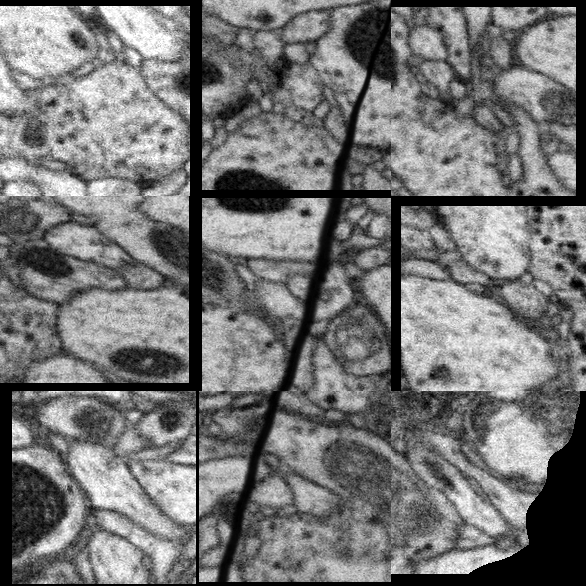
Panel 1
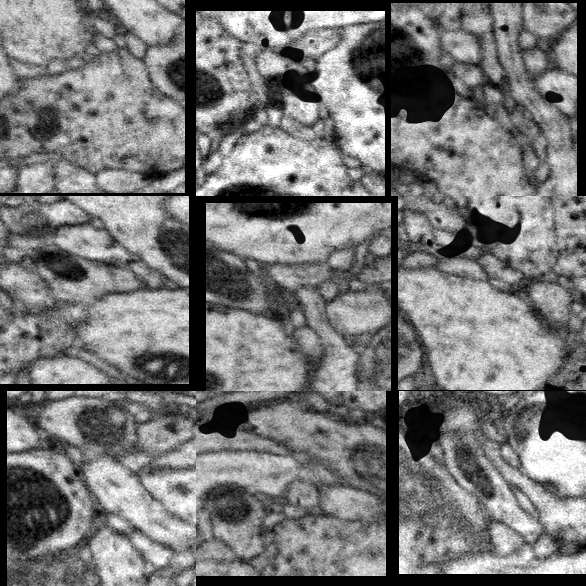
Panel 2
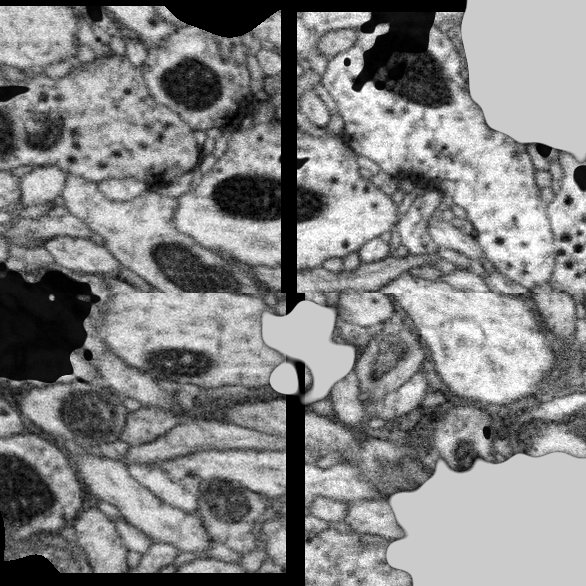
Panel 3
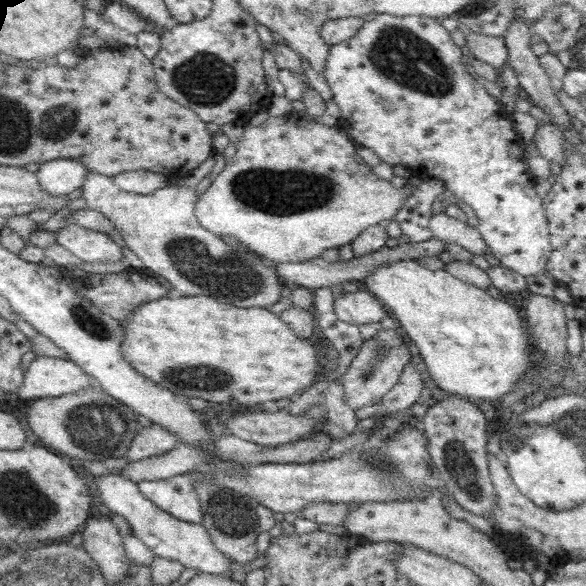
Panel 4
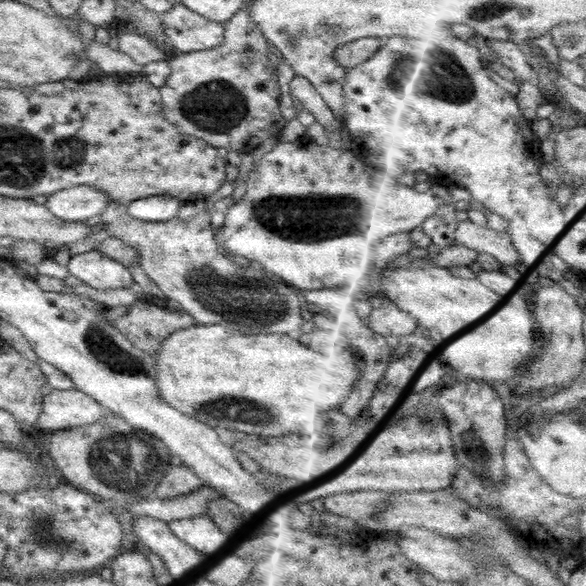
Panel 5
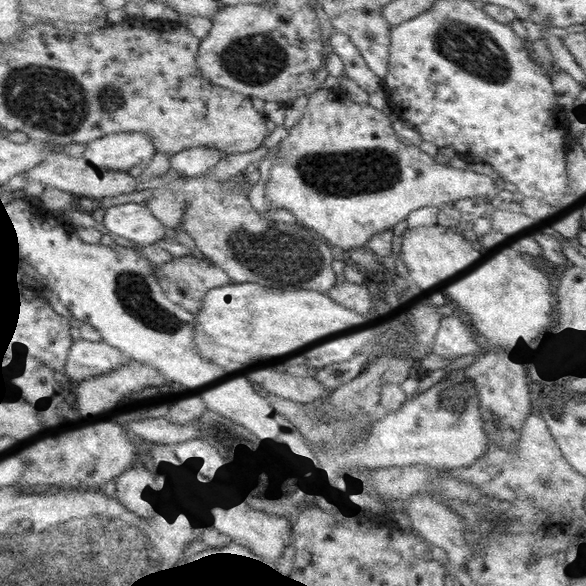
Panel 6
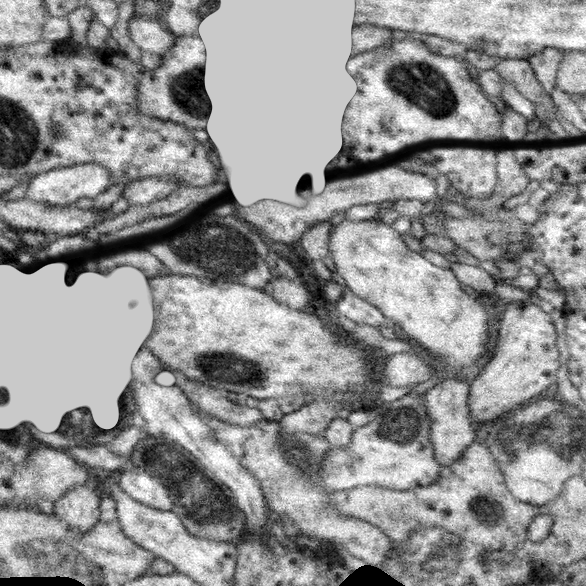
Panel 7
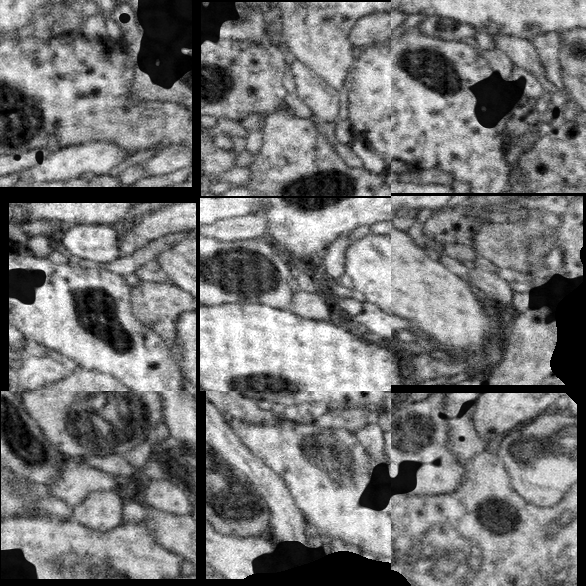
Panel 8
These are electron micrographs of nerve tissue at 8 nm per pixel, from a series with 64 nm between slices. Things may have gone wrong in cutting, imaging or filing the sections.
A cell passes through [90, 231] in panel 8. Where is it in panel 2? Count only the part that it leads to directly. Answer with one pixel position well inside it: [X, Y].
[82, 241]

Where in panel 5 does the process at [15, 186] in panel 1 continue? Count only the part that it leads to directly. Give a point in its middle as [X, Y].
[78, 204]

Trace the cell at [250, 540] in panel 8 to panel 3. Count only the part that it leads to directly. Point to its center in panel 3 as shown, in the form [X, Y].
[109, 480]

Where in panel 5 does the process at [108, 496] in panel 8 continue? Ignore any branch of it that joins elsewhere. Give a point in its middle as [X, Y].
[132, 572]

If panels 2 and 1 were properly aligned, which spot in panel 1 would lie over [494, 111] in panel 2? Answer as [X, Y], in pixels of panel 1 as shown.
[465, 109]

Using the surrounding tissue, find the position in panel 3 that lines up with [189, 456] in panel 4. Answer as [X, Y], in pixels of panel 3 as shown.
[182, 443]

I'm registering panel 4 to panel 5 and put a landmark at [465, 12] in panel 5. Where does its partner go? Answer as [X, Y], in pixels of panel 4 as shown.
[454, 9]

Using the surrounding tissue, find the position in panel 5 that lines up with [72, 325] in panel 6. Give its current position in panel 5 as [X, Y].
[41, 373]

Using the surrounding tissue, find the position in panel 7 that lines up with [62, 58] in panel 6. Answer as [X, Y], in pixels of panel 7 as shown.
[9, 87]

